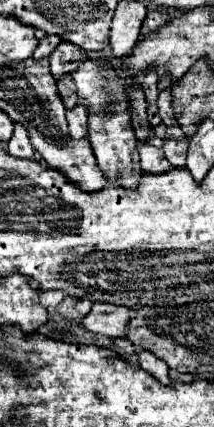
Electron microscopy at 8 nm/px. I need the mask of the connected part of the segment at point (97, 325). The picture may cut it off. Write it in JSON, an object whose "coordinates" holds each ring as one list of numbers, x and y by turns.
{"coordinates":[[93,304,91,312,81,320,81,326,93,334,117,338,125,334,125,324,131,318,131,308,113,304]]}

